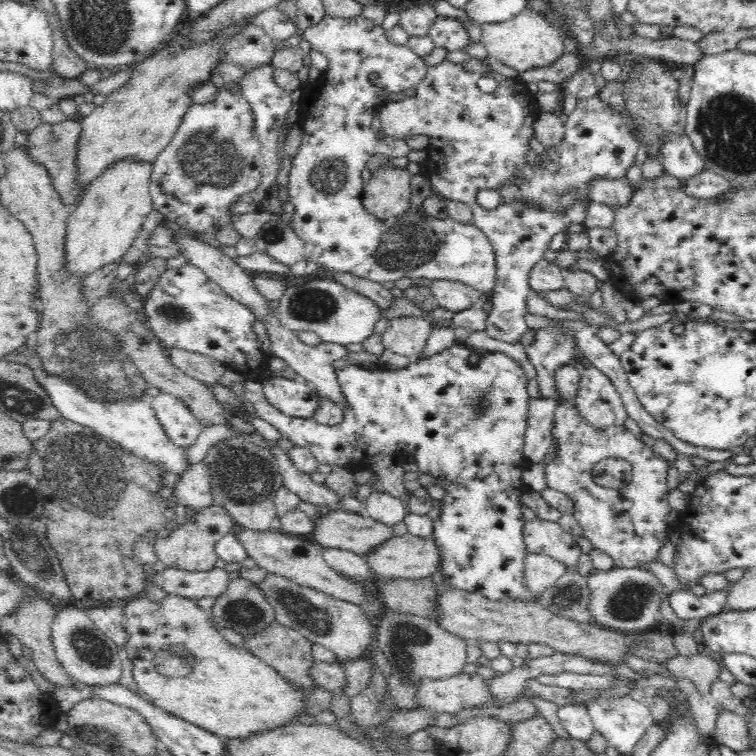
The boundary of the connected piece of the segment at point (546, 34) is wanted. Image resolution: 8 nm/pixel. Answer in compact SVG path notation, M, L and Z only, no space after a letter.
M524 10L508 22L496 22L496 24L482 26L482 44L488 50L488 58L514 68L520 74L532 68L550 66L552 62L562 58L564 56L562 40L564 40L564 32L550 26L542 14L536 14L532 10Z

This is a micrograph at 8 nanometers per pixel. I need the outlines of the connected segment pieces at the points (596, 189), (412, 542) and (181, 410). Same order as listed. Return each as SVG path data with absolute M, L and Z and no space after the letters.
M624 176L620 180L610 178L594 178L588 182L588 196L592 202L602 202L612 208L626 204L634 194L632 182Z
M412 534L404 536L392 536L384 540L382 544L374 546L364 554L366 562L372 566L376 576L382 580L392 580L392 578L430 578L436 572L436 566L440 568L440 558L438 558L438 548L432 538L416 538Z
M158 394L150 400L150 406L156 412L156 418L160 420L164 432L168 434L170 442L178 448L190 448L200 438L204 424L192 414L192 410L174 398L172 394Z

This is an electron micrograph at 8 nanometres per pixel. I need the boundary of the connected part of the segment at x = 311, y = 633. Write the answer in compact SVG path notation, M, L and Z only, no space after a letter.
M266 572L266 576L254 586L260 588L264 598L274 606L278 624L298 630L312 644L320 644L332 650L340 664L364 658L364 654L372 650L370 644L374 642L374 620L366 614L366 610L362 610L362 606L338 600L308 586L300 586L292 578L272 572Z

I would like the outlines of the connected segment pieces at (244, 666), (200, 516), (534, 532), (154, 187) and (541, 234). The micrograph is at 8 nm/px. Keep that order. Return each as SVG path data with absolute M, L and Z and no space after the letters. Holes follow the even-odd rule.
M140 594L136 598L124 600L122 606L126 618L124 630L128 634L128 642L124 644L124 658L130 660L128 666L132 680L138 684L138 692L142 692L158 708L184 718L184 722L188 720L222 740L246 738L254 732L268 732L278 726L288 726L290 720L298 714L306 714L304 696L296 692L298 686L284 680L274 668L264 664L252 652L230 644L212 624L210 612L200 610L194 600L168 594L164 600L152 602L146 594ZM168 666L168 674L160 672Z
M212 506L208 510L200 510L194 514L194 518L190 516L184 524L180 524L176 530L172 530L166 536L158 536L156 532L152 534L154 538L154 552L156 556L168 566L168 568L180 568L180 570L188 570L188 572L208 572L214 568L218 554L216 554L216 542L220 538L224 538L226 534L230 534L232 530L236 530L236 522L234 518L218 508Z
M536 518L536 522L526 522L524 542L528 552L550 556L568 568L576 566L582 554L582 546L574 536L566 534L556 522L544 522L540 518Z
M242 80L234 88L216 90L216 100L192 104L168 148L152 164L150 194L154 210L184 230L208 234L216 226L232 226L230 206L238 196L256 190L266 166L262 142L256 134L256 120L250 102L242 96Z
M450 60L430 66L428 74L422 78L422 82L418 82L414 96L408 96L398 102L386 102L380 112L382 130L386 132L388 138L406 140L412 136L428 136L430 148L426 150L428 152L426 176L432 182L432 192L436 196L442 196L444 200L456 200L456 202L464 202L466 206L470 206L472 214L474 214L474 226L490 238L494 252L496 252L498 274L496 274L496 288L494 288L494 296L492 296L492 312L488 316L488 326L484 332L490 338L512 342L512 344L516 344L520 340L520 336L524 334L524 330L528 328L528 324L526 324L528 296L534 292L530 288L530 274L532 274L532 270L536 270L536 264L540 260L544 260L546 252L550 252L552 238L558 234L564 234L568 230L568 216L562 210L546 210L540 204L522 200L522 198L514 198L510 202L502 200L502 204L498 208L486 210L476 202L476 196L482 190L498 192L504 184L510 184L514 180L514 176L518 176L518 172L522 172L524 168L530 166L528 164L528 154L532 150L530 142L536 138L534 124L542 114L544 114L544 110L540 110L540 106L536 102L536 94L530 94L526 82L522 82L520 78L512 78L512 80L502 78L502 74L498 74L496 70L490 70L486 74L470 72L464 68L464 64L450 62ZM480 78L494 78L498 82L496 92L492 92L492 94L480 92L478 90Z

